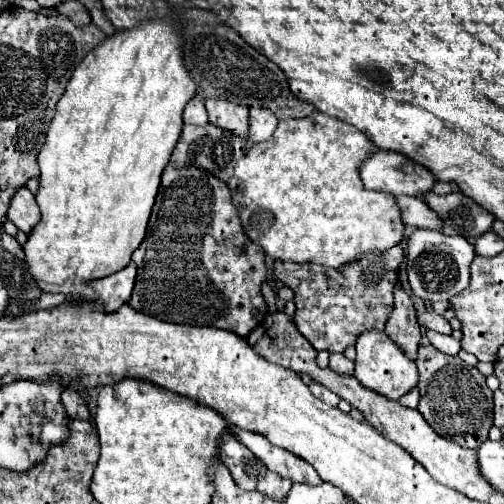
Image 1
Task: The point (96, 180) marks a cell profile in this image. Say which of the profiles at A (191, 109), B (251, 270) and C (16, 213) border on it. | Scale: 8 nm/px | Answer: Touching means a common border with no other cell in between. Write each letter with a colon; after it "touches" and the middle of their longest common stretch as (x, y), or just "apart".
A: touches (183, 109)
B: touches (150, 213)
C: touches (40, 214)

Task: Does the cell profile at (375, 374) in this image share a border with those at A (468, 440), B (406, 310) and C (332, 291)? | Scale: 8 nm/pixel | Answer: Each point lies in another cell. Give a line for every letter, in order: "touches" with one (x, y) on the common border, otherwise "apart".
A: touches (417, 372)
B: touches (398, 346)
C: touches (367, 330)

